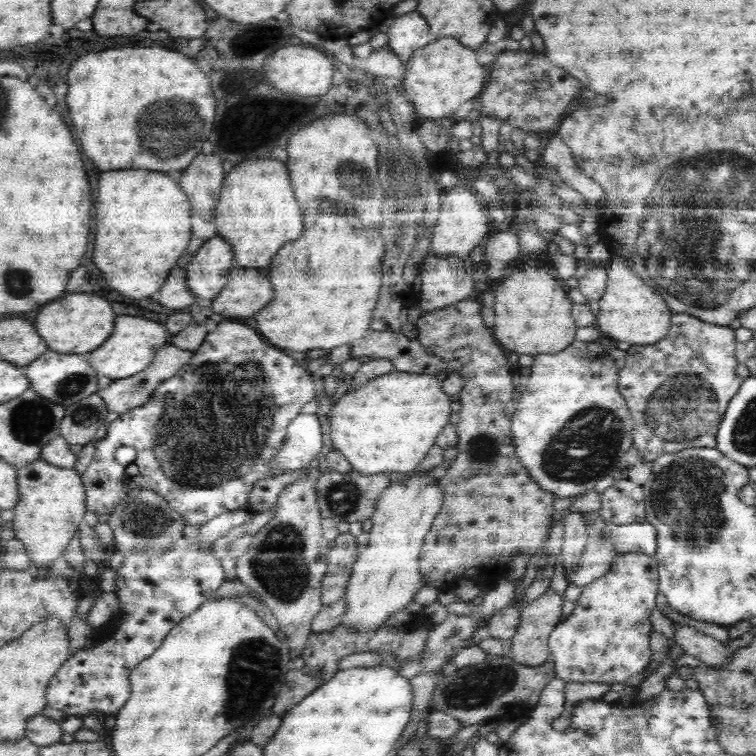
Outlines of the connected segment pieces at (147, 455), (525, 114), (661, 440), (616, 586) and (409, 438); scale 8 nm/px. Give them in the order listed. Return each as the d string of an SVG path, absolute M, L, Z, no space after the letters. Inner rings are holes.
M222 322L220 326L216 327L214 332L209 332L206 335L204 342L191 353L190 360L180 368L176 376L167 378L156 387L156 390L145 405L130 409L128 412L121 414L117 420L108 423L108 429L103 431L97 439L94 461L88 466L86 471L80 473L80 478L85 487L85 494L87 495L87 510L94 512L96 515L110 514L110 512L114 512L116 506L125 500L125 497L131 492L130 488L146 489L146 491L154 491L154 493L160 495L172 507L172 510L175 510L184 518L189 529L198 531L203 524L210 522L212 518L216 518L216 516L220 516L224 512L232 512L232 510L246 507L251 494L250 491L253 490L255 483L259 479L278 477L280 475L280 471L271 470L269 464L284 447L289 424L302 412L302 406L306 402L310 402L314 397L317 397L314 377L302 367L302 364L294 360L294 358L282 354L280 350L272 348L270 344L264 344L254 326L246 326L246 324L240 324L240 322ZM122 446L133 447L137 451L136 461L132 465L137 470L136 476L128 476L126 467L116 461L115 453Z
M502 50L488 69L488 81L476 100L480 114L496 117L502 124L507 122L528 133L556 130L566 116L566 106L580 92L578 80L552 66L552 62L546 62L546 56L534 56L530 50Z
M672 313L666 338L648 345L634 345L626 351L625 367L619 370L618 386L635 423L633 443L639 457L656 461L661 455L699 447L717 448L717 430L742 378L736 375L735 330L728 324L700 321L686 313Z
M624 552L615 559L605 576L582 586L574 612L568 618L563 618L548 636L548 648L558 678L566 682L599 682L612 685L616 682L624 683L631 676L646 669L652 658L650 633L653 628L650 614L656 608L656 594L659 591L657 564L654 558L648 557L644 552Z
M393 371L374 378L360 388L350 387L329 412L334 451L340 452L353 470L361 474L410 473L426 458L440 432L450 423L452 402L450 396L442 391L436 375L430 374Z

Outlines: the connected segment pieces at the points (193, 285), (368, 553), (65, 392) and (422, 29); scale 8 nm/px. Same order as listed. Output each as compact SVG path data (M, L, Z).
M214 236L204 242L204 246L196 252L194 260L186 268L186 284L194 297L211 301L216 298L218 292L228 284L232 260L232 246L222 236Z
M432 470L418 471L415 476L404 482L390 484L377 501L376 510L371 516L373 525L369 531L368 544L353 565L351 577L343 596L346 608L342 623L344 626L351 626L352 632L376 632L380 626L384 626L388 622L390 616L394 616L393 612L398 612L414 602L413 596L416 596L416 592L420 588L424 588L425 583L422 581L423 575L420 571L419 560L424 538L438 511L442 508L444 500L444 491L442 491L442 487L438 487L438 482L440 480L432 474Z
M46 352L36 362L26 366L26 375L30 379L30 388L40 396L62 405L64 408L84 400L87 396L98 392L98 373L88 362L88 354L58 354Z
M416 11L395 18L393 24L388 27L387 35L391 51L396 53L404 64L418 48L434 40L428 21Z

